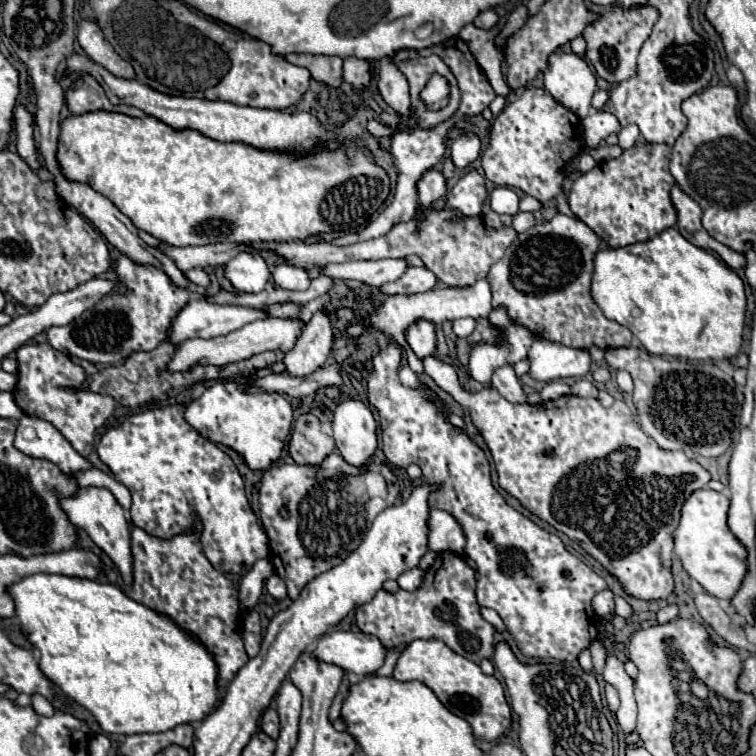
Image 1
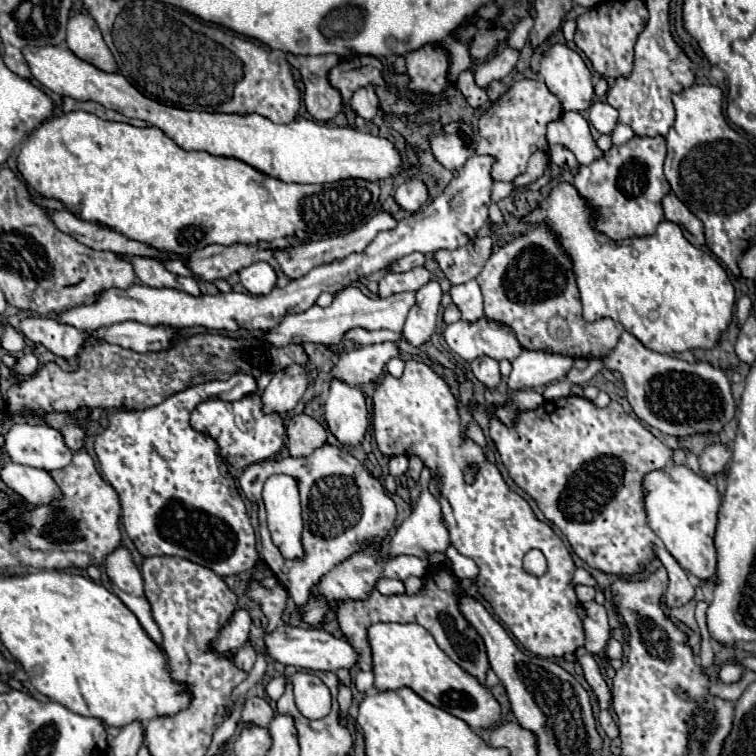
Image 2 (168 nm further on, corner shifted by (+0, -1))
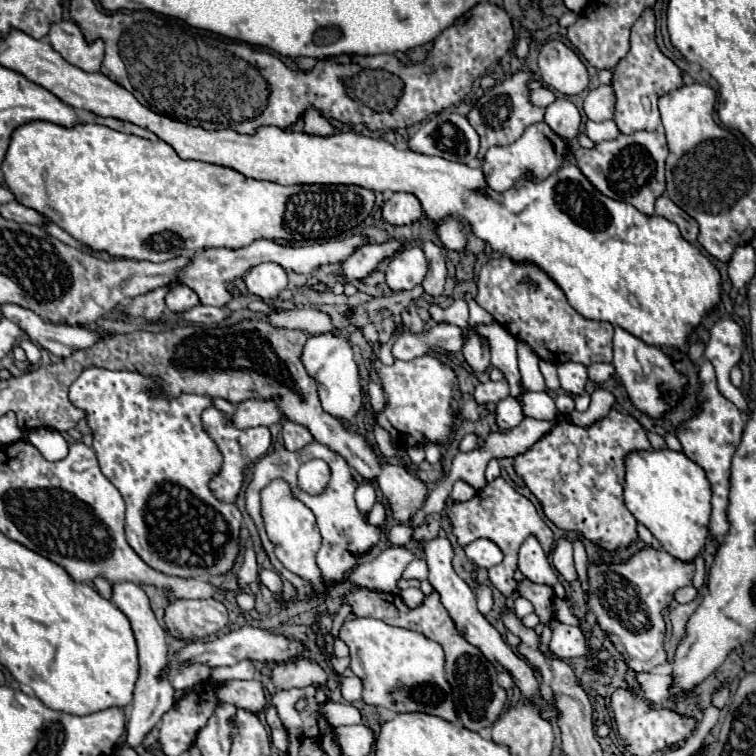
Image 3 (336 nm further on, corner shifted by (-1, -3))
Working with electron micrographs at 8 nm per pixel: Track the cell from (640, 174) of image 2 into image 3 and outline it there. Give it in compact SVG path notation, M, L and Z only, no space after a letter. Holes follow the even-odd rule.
M638 131L632 135L618 135L612 141L596 143L592 149L578 147L574 151L576 165L588 181L606 197L632 203L644 215L654 215L654 201L664 193L664 161L668 147L662 131Z

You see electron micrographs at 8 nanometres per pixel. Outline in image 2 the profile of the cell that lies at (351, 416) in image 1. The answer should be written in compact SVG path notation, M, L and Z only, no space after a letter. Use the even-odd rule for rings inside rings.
M333 379L325 401L325 421L339 443L351 447L361 445L369 429L369 413L363 393Z

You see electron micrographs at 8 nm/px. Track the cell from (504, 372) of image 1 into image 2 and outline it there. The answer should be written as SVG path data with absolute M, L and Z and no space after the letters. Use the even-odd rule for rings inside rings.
M481 357L481 359L475 359L471 363L471 369L473 369L473 375L487 387L487 389L495 389L501 381L501 373L499 368L499 362L490 357Z

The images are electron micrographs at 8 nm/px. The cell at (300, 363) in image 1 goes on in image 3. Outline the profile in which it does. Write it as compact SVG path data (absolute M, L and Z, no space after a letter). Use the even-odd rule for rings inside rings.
M244 401L236 407L232 415L232 425L236 429L248 429L248 427L270 427L272 423L280 421L280 409L276 401Z

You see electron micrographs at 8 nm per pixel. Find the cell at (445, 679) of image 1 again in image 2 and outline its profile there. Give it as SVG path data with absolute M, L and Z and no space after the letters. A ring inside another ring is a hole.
M377 623L369 627L369 643L373 649L373 673L375 689L399 689L411 687L431 705L463 719L471 729L489 729L501 721L501 705L493 697L491 689L473 679L465 669L461 669L449 655L445 655L433 635L423 627L409 623Z

